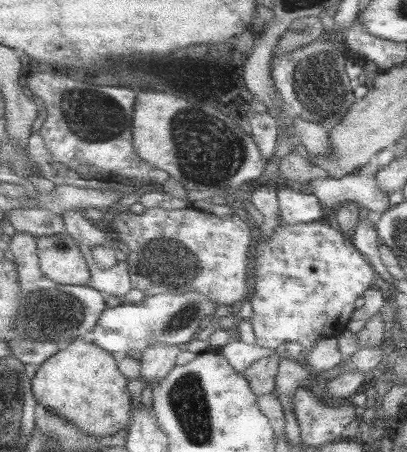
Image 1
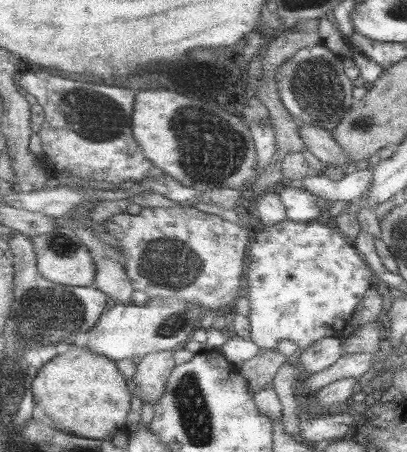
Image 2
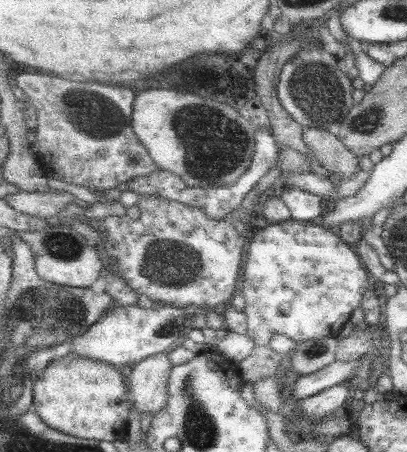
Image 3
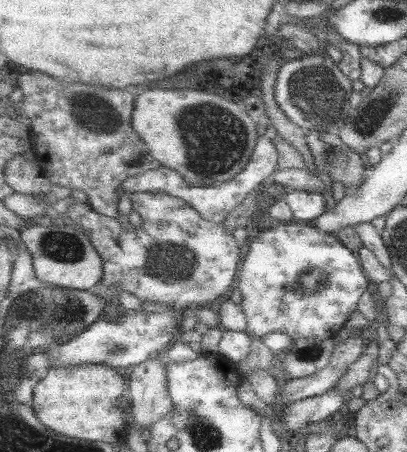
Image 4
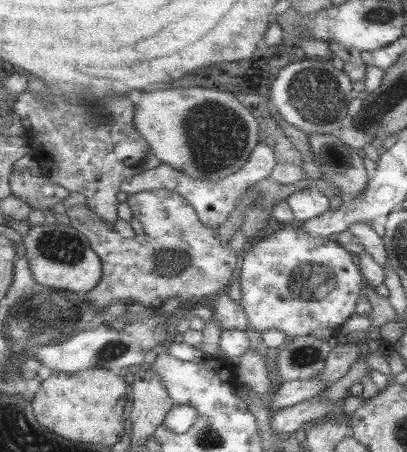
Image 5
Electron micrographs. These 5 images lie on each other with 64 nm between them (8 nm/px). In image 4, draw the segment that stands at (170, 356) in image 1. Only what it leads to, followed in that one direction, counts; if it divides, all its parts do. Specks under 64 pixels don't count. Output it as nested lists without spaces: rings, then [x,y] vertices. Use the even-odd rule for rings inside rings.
[[[153,358],[133,368],[127,396],[133,404],[133,422],[139,432],[151,430],[157,422],[175,412],[167,380],[167,362]]]

